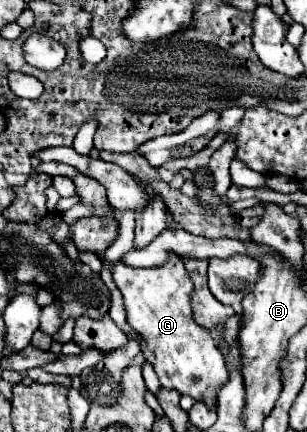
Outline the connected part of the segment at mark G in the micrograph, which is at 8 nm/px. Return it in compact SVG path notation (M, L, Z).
M168 257L164 265L150 269L128 267L122 259L112 265L112 279L124 297L128 323L146 339L154 353L154 371L162 387L178 389L182 395L192 395L208 405L216 403L218 389L226 383L224 355L214 345L210 333L202 329L190 309L192 281L186 279L184 263L178 257Z

